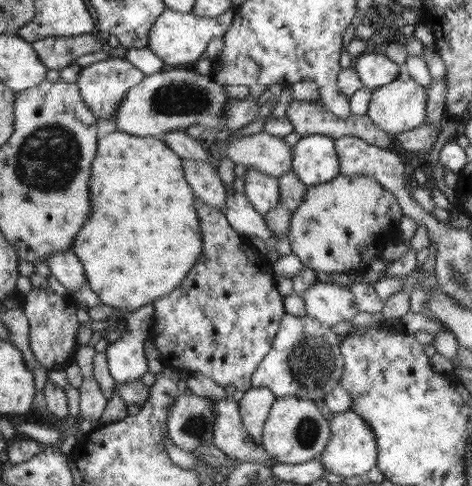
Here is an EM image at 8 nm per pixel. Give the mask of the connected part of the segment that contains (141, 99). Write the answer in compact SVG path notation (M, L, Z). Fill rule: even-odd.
M168 68L152 75L144 75L143 80L129 88L129 92L123 96L123 102L119 104L115 116L110 121L115 123L116 130L135 136L153 136L161 139L167 132L185 130L188 126L199 124L205 128L205 137L227 130L223 123L223 108L229 100L229 94L222 84L217 83L211 75L203 75L194 70Z

